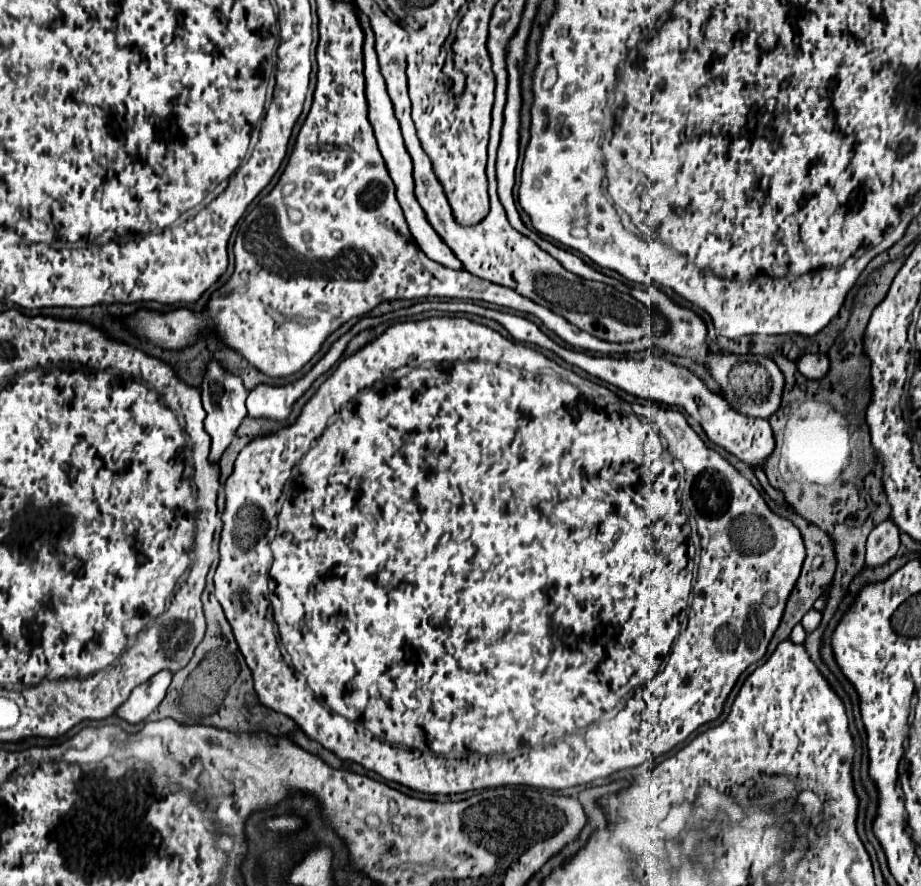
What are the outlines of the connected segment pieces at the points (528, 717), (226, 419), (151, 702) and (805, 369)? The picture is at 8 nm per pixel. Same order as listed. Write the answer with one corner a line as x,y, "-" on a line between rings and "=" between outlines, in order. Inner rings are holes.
430,317
430,319
422,319
422,321
406,321
406,323
396,323
396,325
392,325
392,327
388,327
388,329
386,329
386,331
384,331
384,333
382,333
382,335
380,335
380,337
378,337
378,339
376,339
376,341
372,341
372,343
368,343
368,345
366,345
366,347
362,347
362,349
360,349
360,351
356,351
356,353
354,353
354,355
352,355
352,357
346,357
346,359
342,359
342,361
340,361
340,365
338,365
338,369
336,369
336,371
334,371
334,373
332,373
332,377
328,377
328,381
324,381
324,383
322,383
322,385
320,385
320,389
318,389
318,391
316,391
316,393
314,393
314,395
312,395
312,399
310,399
310,401
308,401
308,403
306,403
306,405
304,405
304,409
302,409
302,415
300,415
300,417
298,417
298,421
296,421
296,425
290,425
290,427
286,427
286,429
282,429
282,431
278,431
278,433
276,433
276,435
270,435
270,437
260,437
260,439
254,439
254,441
252,441
252,443
248,443
248,445
246,445
246,447
244,447
244,449
242,449
242,451
240,451
240,455
238,455
238,459
236,459
236,465
234,465
234,473
232,473
232,475
230,475
230,477
228,477
228,481
226,481
226,509
224,509
224,515
222,515
222,521
224,521
224,527
222,527
222,533
220,533
220,555
222,555
222,557
220,557
220,563
218,563
218,569
216,569
216,575
214,575
214,585
216,585
216,591
214,591
214,593
216,593
216,599
218,599
218,601
220,601
220,605
222,605
222,609
224,609
224,613
226,613
226,619
228,619
228,623
230,623
230,625
232,625
232,629
234,629
234,637
236,637
236,641
238,641
238,647
240,647
240,651
242,651
242,655
244,655
244,659
246,659
246,665
248,665
248,667
250,667
250,671
252,671
252,677
254,677
254,689
256,689
256,693
258,693
258,697
260,697
260,701
262,701
262,703
264,703
264,705
266,705
266,707
270,707
270,709
274,709
274,711
278,711
278,713
284,713
284,715
288,715
288,717
290,717
290,719
294,719
294,721
296,721
296,725
298,725
298,727
300,727
300,729
302,729
302,731
304,731
304,733
306,733
306,735
308,735
308,737
310,737
310,739
314,739
314,741
318,741
318,743
320,743
320,745
322,745
322,747
324,747
324,749
328,749
328,751
332,751
332,753
334,753
334,755
338,755
338,757
340,757
340,759
348,759
348,761
354,761
354,763
360,763
360,765
362,765
362,767
366,767
366,769
370,769
370,771
374,771
374,773
378,773
378,775
382,775
382,777
384,777
384,779
388,779
388,781
396,781
396,783
400,783
400,785
404,785
404,787
410,787
410,789
412,789
412,791
420,791
420,793
432,793
432,795
452,795
452,793
464,793
464,791
482,791
482,789
490,789
490,787
502,787
502,786
506,786
506,785
509,785
509,786
527,786
527,787
538,787
538,789
556,789
556,791
560,791
560,789
568,789
568,787
574,787
574,785
586,785
586,783
592,783
592,781
594,781
594,779
602,779
602,777
608,777
608,775
612,775
612,773
614,773
614,771
622,771
622,769
628,769
628,767
638,767
638,765
642,765
642,763
644,763
644,761
650,761
650,759
656,759
656,757
658,757
658,755
662,755
662,753
668,753
668,751
670,751
670,749
674,749
674,747
676,747
676,745
680,745
680,743
684,743
684,741
686,741
686,739
688,739
688,735
690,735
690,733
694,733
694,731
696,731
696,729
698,729
698,727
700,727
700,725
704,725
704,723
708,723
708,721
712,721
712,719
716,719
716,717
718,717
718,715
720,715
720,713
722,713
722,705
724,705
724,701
726,701
726,697
728,697
728,693
730,693
730,691
732,691
732,687
734,687
734,683
736,683
736,681
738,681
738,677
740,677
740,673
742,673
742,671
744,671
744,669
746,669
746,667
748,667
748,665
752,665
752,663
756,663
756,661
760,661
760,659
762,659
762,657
764,657
764,653
766,653
766,647
768,647
768,643
770,643
770,639
772,639
772,635
774,635
774,631
776,631
776,627
778,627
778,623
780,623
780,617
782,617
782,611
784,611
784,605
786,605
786,599
788,599
788,595
790,595
790,591
792,591
792,587
794,587
794,583
796,583
796,579
798,579
798,575
800,575
800,569
802,569
802,561
804,561
804,555
806,555
806,553
804,553
804,543
802,543
802,535
800,535
800,531
798,531
798,527
796,527
796,525
794,525
794,523
792,523
792,521
788,521
788,519
782,519
782,517
778,517
778,515
776,515
776,513
772,513
772,511
770,511
770,509
768,509
768,505
766,505
766,501
764,501
764,499
762,499
762,497
760,497
760,493
758,493
758,491
756,491
756,489
754,489
754,487
752,487
752,485
750,485
750,481
746,481
746,479
744,479
744,477
742,477
742,475
740,475
740,473
738,473
738,471
736,471
736,469
734,469
734,467
732,467
732,465
730,465
730,463
728,463
728,461
726,461
726,459
722,459
722,457
720,457
720,455
718,455
718,453
716,453
716,451
714,451
714,449
708,449
708,447
706,447
706,445
704,445
704,441
702,441
702,439
700,439
700,437
698,437
698,433
696,433
696,431
694,431
694,429
692,429
692,427
690,427
690,425
688,425
688,423
686,423
686,419
684,419
684,415
682,415
682,413
680,413
680,411
672,411
672,409
666,409
666,411
662,411
662,413
658,413
658,419
654,419
654,423
652,423
652,419
648,419
648,417
644,417
644,415
636,415
636,413
634,413
634,411
632,411
632,409
628,409
628,403
624,403
624,401
622,401
622,399
620,399
620,397
616,397
616,394
615,394
615,393
613,393
613,392
612,392
612,391
610,391
610,390
609,390
609,389
608,389
608,388
607,388
607,387
606,387
606,386
604,386
604,385
601,385
601,384
598,384
598,383
596,383
596,382
593,382
593,381
592,381
592,382
591,382
591,381
590,381
590,380
589,380
589,379
586,379
586,378
584,378
584,379
583,379
583,378
582,378
582,377
581,377
581,376
579,376
579,375
578,375
578,374
575,374
575,372
573,372
573,371
572,371
572,370
570,370
570,369
566,369
566,368
564,368
564,367
561,367
561,366
560,366
560,365
558,365
558,364
557,364
557,363
556,363
556,365
554,365
554,369
552,369
552,365
554,365
554,361
550,361
550,359
548,359
548,357
544,357
544,355
542,355
542,353
538,353
538,351
534,351
534,349
530,349
530,347
524,347
524,345
518,345
518,343
512,343
512,341
510,341
510,339
504,339
504,337
502,337
502,335
500,335
500,333
496,333
496,331
492,331
492,329
488,329
488,327
486,327
486,325
480,325
480,323
474,323
474,321
470,321
470,319
464,319
464,317
-
298,467
300,467
300,479
296,479
296,487
290,487
290,495
286,495
286,499
284,499
284,501
282,501
282,507
280,507
280,511
278,511
278,533
276,533
276,499
278,499
278,497
281,497
281,496
282,496
282,493
283,493
283,487
284,487
284,483
286,483
286,481
288,481
288,479
290,479
290,475
296,475
296,473
298,473
-
691,514
692,514
692,517
694,517
694,519
696,519
696,523
698,523
698,529
700,529
700,540
701,540
701,547
702,547
702,550
701,550
701,553
700,553
700,561
699,561
699,562
700,562
700,563
699,563
699,569
698,569
698,574
697,574
697,578
696,578
696,581
695,581
695,584
694,584
694,586
693,586
693,588
692,588
692,569
694,569
694,543
692,543
692,539
690,539
690,535
691,535
691,529
690,529
690,525
688,525
688,520
689,520
689,516
690,516
690,515
691,515
-
690,589
693,589
693,594
694,594
694,601
692,601
692,611
689,611
689,615
688,615
688,617
687,617
687,614
686,614
686,612
684,612
684,609
686,609
686,607
688,607
688,606
689,606
689,604
690,604
690,602
691,602
691,594
692,594
692,592
691,592
691,593
690,593
-
687,621
688,621
688,625
687,625
687,628
686,628
686,629
685,629
685,631
684,631
684,633
682,633
682,635
680,635
680,637
678,637
678,641
676,641
676,645
674,645
674,651
672,651
672,655
670,655
670,661
668,661
668,659
669,659
669,655
668,655
668,651
670,651
670,645
673,645
673,643
674,643
674,641
675,641
675,639
676,639
676,635
679,635
679,634
680,634
680,632
681,632
681,630
682,630
682,629
684,629
684,628
685,628
685,626
686,626
686,623
687,623
-
280,645
284,645
284,649
286,649
286,651
288,651
288,655
290,655
290,657
292,657
292,667
290,667
290,665
288,665
288,663
286,663
286,661
284,661
284,657
282,657
282,653
280,653
=
210,363
204,383
202,383
202,403
206,409
206,419
204,419
204,427
206,433
212,437
212,449
210,449
210,461
218,463
220,457
224,455
224,451
228,449
228,445
236,439
236,431
242,423
242,419
246,417
246,401
248,391
244,389
244,385
240,383
240,379
228,371
224,371
220,367
220,363
=
160,671
156,673
152,679
148,679
146,683
140,683
130,699
118,707
118,717
130,721
130,723
138,723
138,721
144,721
164,699
166,695
166,689
172,681
172,671
=
806,353
796,361
796,365
798,365
798,371
808,379
822,379
830,369
828,357
820,353

